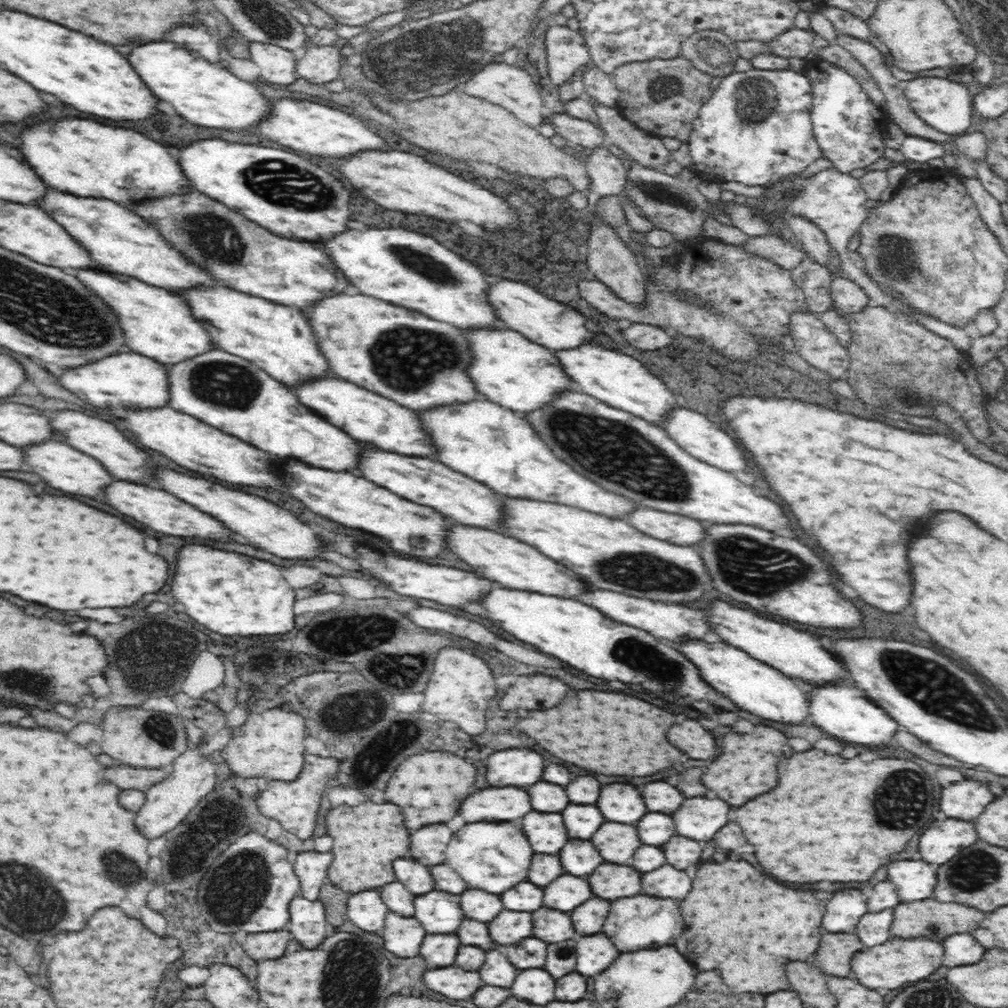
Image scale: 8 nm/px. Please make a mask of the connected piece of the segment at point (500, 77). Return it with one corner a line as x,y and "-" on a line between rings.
492,62
480,68
474,76
462,85
466,94
483,98
492,104
501,106
512,113
520,122
537,129
545,123
547,112
542,104
541,94
535,85
533,78
525,71
514,64
505,62

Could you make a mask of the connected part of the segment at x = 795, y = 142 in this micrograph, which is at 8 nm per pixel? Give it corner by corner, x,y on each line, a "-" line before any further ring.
756,70
734,72
721,78
721,82
695,118
688,149
692,169
706,181
734,181
748,186
772,184
783,176
806,170
810,164
824,157
818,145
811,121
813,90
802,72
784,70

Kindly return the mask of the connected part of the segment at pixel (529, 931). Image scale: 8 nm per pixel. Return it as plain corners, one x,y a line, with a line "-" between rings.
506,908
487,924
492,939
498,945
517,945
525,938
534,937
534,921
531,912
514,912

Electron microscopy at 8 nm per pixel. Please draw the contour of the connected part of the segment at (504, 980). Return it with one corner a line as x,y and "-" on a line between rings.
497,949
488,950
486,960
480,974
484,978
486,985
500,986
500,988
508,988
514,984
518,969
510,962
506,955
503,955

